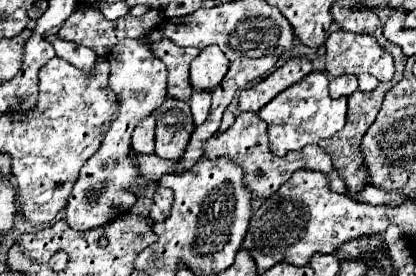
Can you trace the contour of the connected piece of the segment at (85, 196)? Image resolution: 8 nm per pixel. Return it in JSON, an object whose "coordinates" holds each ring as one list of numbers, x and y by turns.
{"coordinates":[[122,39,108,53,110,77,108,85,118,99,118,113,110,121,110,129,100,143,100,149,88,159,88,163,80,169,78,181,68,197,66,205,66,221,72,229,86,231,96,229,118,213,128,211,136,203,134,185,138,179,138,167,130,147,132,129,140,119,148,117,164,99,166,99,166,67,160,59,156,59,142,39]]}

